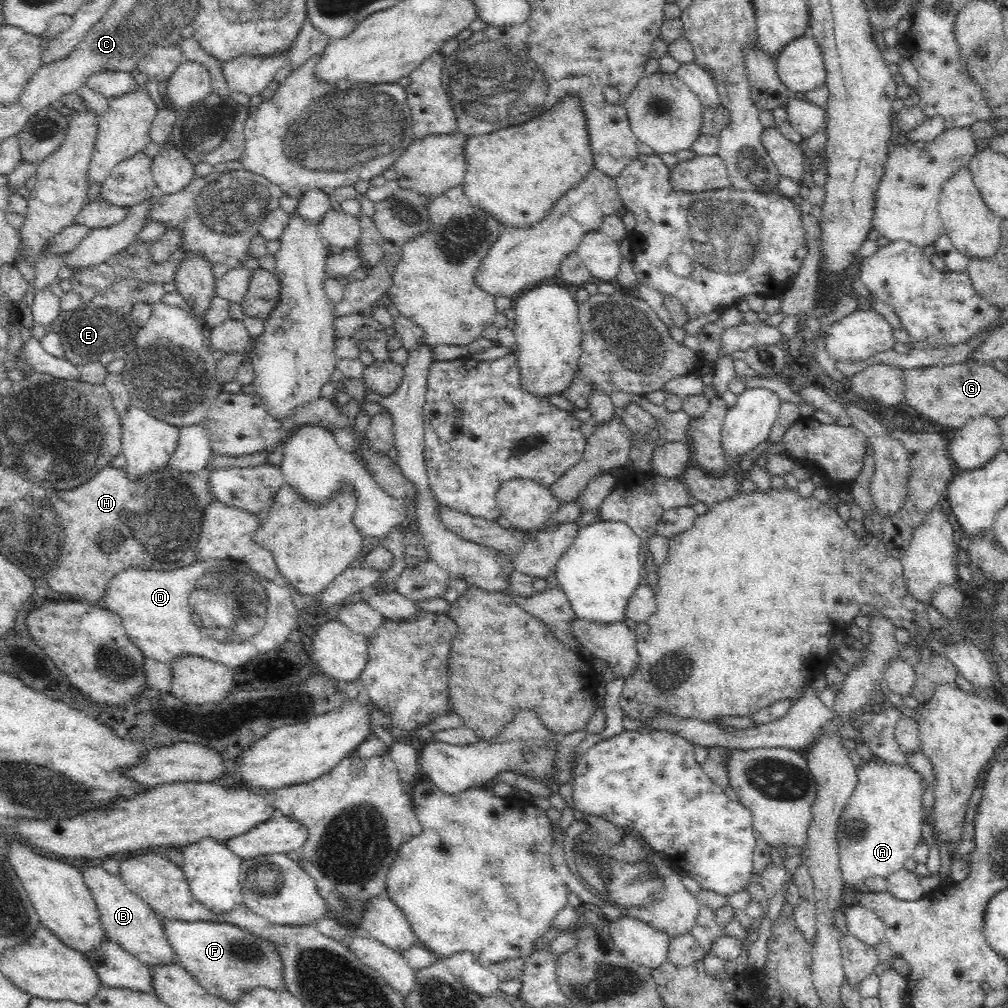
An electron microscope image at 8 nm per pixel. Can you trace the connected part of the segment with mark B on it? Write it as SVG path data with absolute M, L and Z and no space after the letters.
M80 861L77 865L81 869L84 883L86 883L96 907L98 907L100 922L102 922L106 937L110 941L114 940L126 952L150 967L155 964L178 963L177 956L164 935L161 917L152 910L152 907L134 895L123 884L120 876L108 874L98 861Z

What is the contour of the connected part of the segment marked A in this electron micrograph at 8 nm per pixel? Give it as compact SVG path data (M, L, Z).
M862 761L860 768L856 769L856 774L857 783L840 817L836 838L838 839L838 861L840 861L845 886L858 893L866 890L865 879L876 876L887 879L894 872L902 870L908 858L913 858L914 848L923 839L921 830L924 788L922 787L923 776L909 764Z

